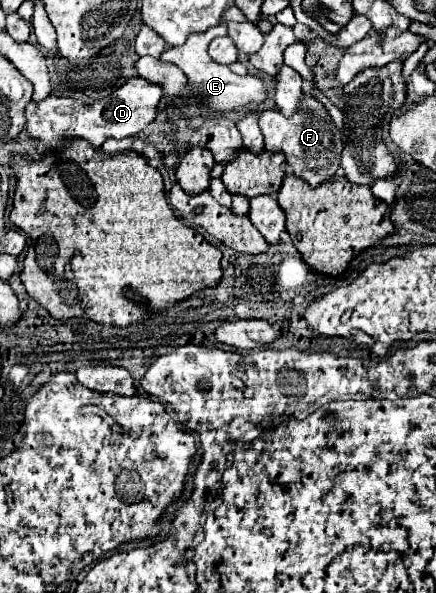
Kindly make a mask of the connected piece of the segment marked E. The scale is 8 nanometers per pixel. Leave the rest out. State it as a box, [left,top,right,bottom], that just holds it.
[159,24,267,114]

